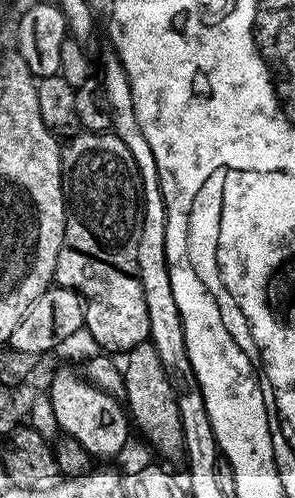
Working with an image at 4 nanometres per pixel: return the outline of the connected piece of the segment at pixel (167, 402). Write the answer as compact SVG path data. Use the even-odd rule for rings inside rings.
M141 344L125 353L124 360L124 408L133 427L142 431L142 436L166 460L174 460L184 452L184 430L180 422L180 410L172 386L168 386L168 374L160 366L156 350L149 344Z

